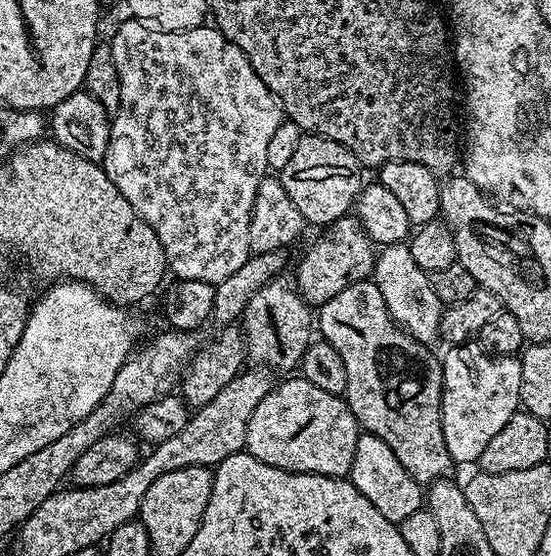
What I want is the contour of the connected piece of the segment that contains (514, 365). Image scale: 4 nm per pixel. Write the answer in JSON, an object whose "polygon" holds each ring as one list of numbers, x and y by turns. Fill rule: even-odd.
{"polygon":[[476,342,457,344,447,350,449,352,442,356,442,438,446,438,446,450,450,450,453,465,475,465,482,450,486,450,490,438,494,438,494,434,498,434,498,430,510,422,514,413,521,411,522,366,516,356,494,356,491,352,485,352]]}

